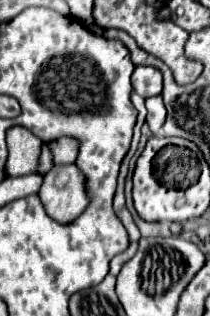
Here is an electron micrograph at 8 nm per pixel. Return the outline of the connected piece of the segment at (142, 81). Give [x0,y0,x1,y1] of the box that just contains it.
[132,66,162,98]

